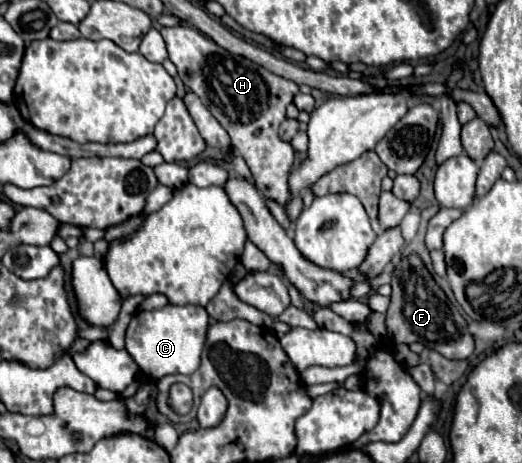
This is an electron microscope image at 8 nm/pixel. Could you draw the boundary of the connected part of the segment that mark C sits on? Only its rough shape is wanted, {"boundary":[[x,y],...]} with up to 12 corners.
{"boundary":[[201,305],[137,311],[125,347],[149,379],[199,369]]}

